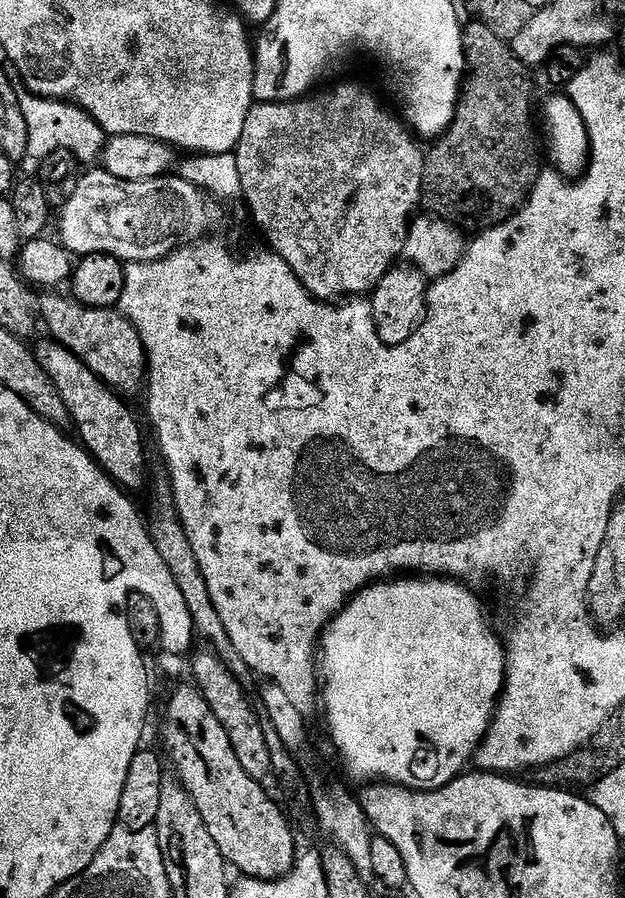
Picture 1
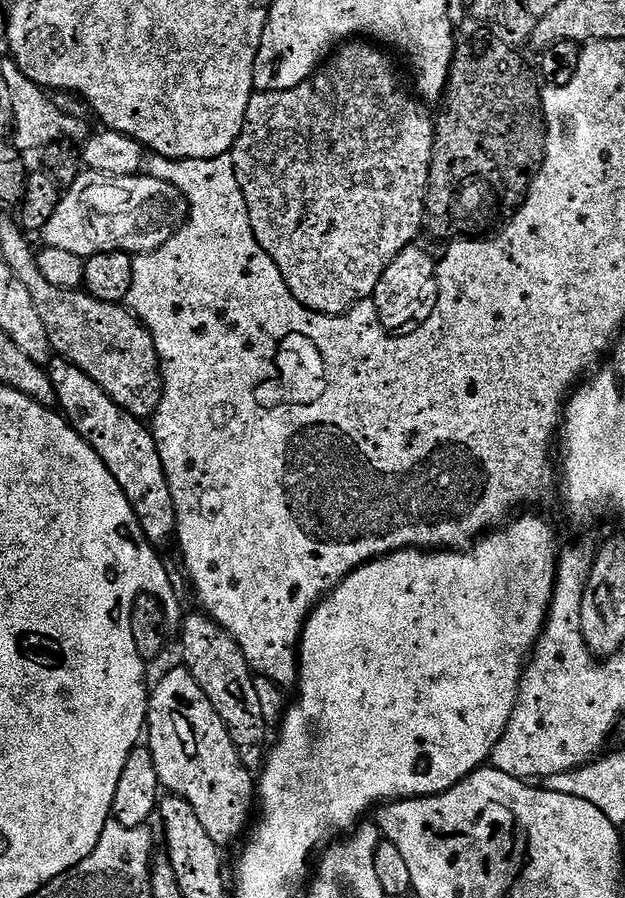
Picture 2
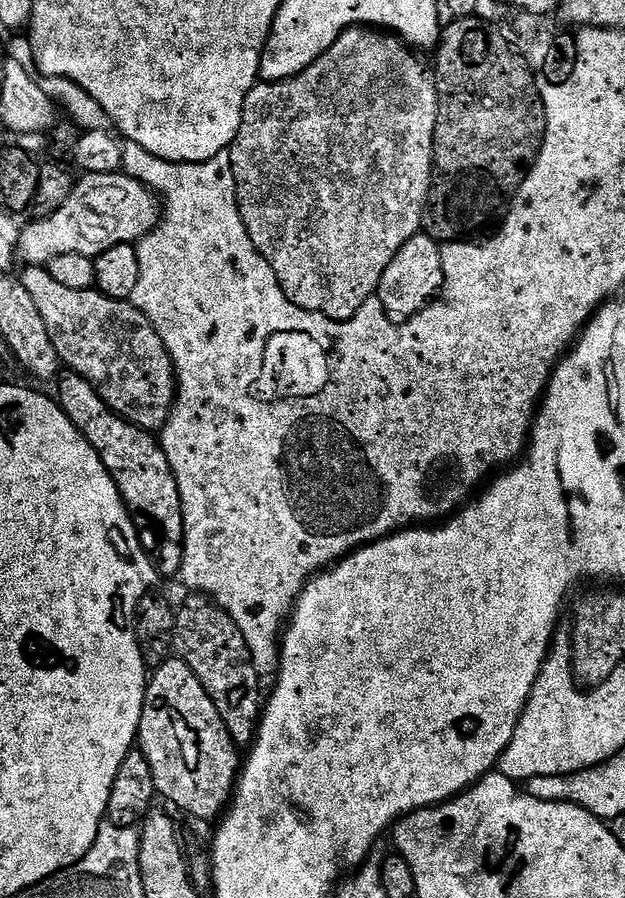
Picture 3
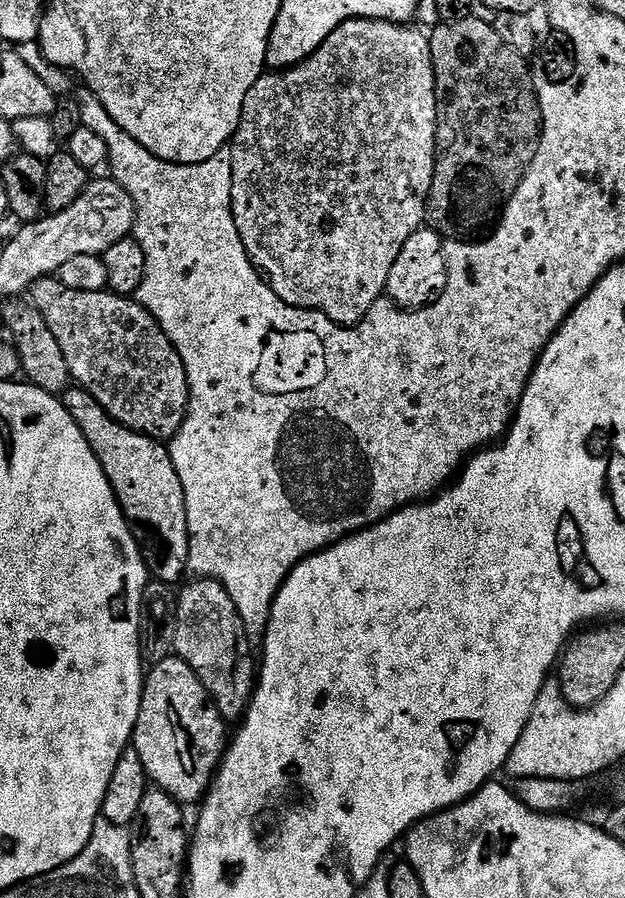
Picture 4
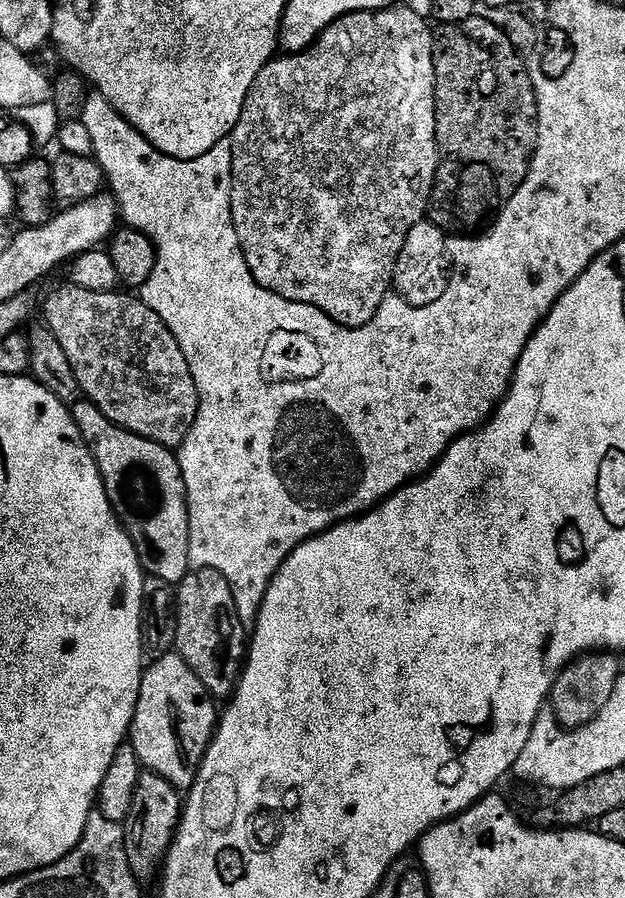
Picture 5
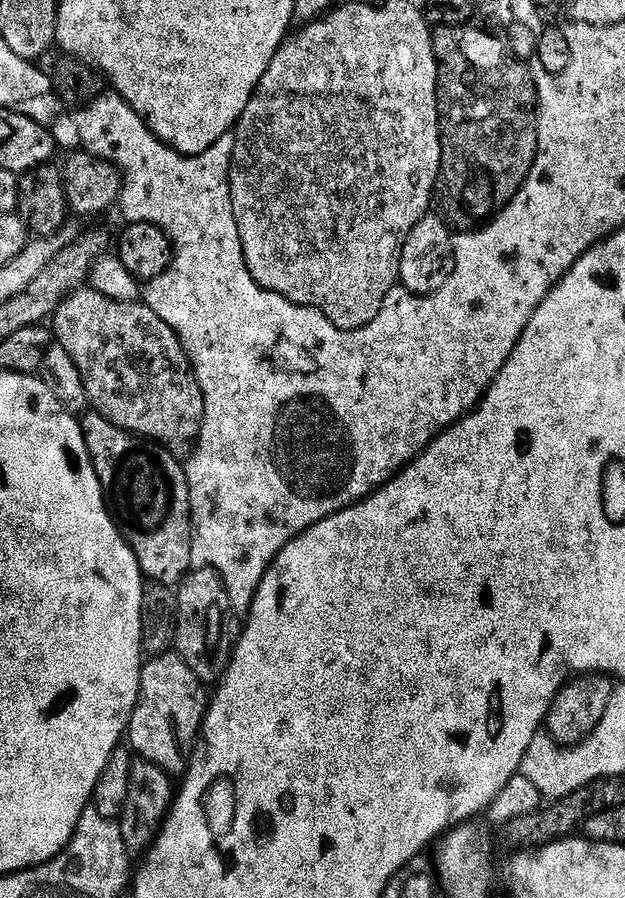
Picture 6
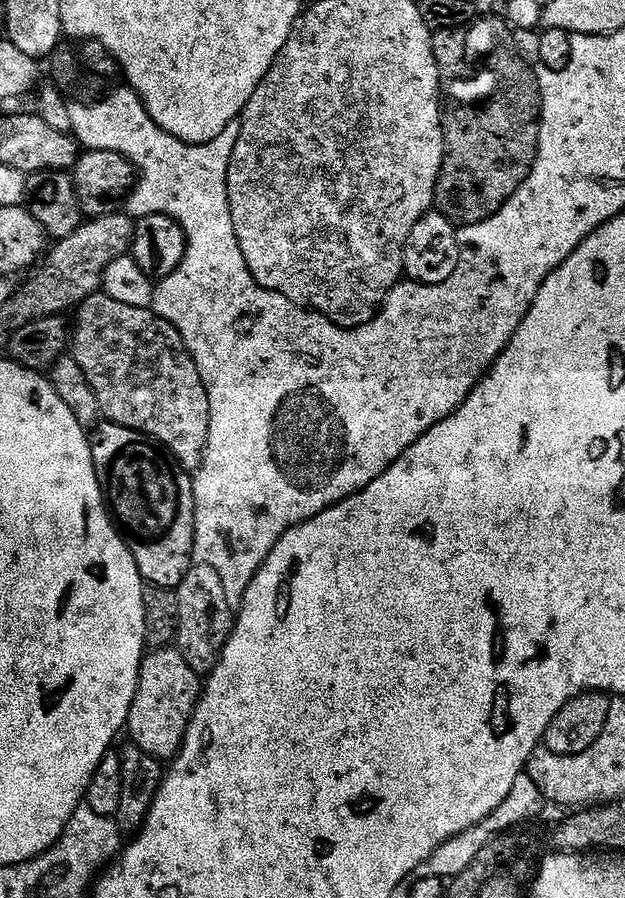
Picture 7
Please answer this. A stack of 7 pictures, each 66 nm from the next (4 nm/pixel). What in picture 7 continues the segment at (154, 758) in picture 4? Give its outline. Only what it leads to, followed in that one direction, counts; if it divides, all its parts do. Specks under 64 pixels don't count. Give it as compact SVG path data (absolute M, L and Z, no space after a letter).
M175 646L149 651L141 659L138 690L130 714L126 718L126 732L127 735L132 735L131 743L135 747L161 762L171 761L177 756L180 747L184 745L184 735L188 729L188 723L192 721L192 712L196 708L196 703L200 700L202 680L201 677L199 680L196 676L199 676L197 669L189 666L186 658L182 658L180 649Z

